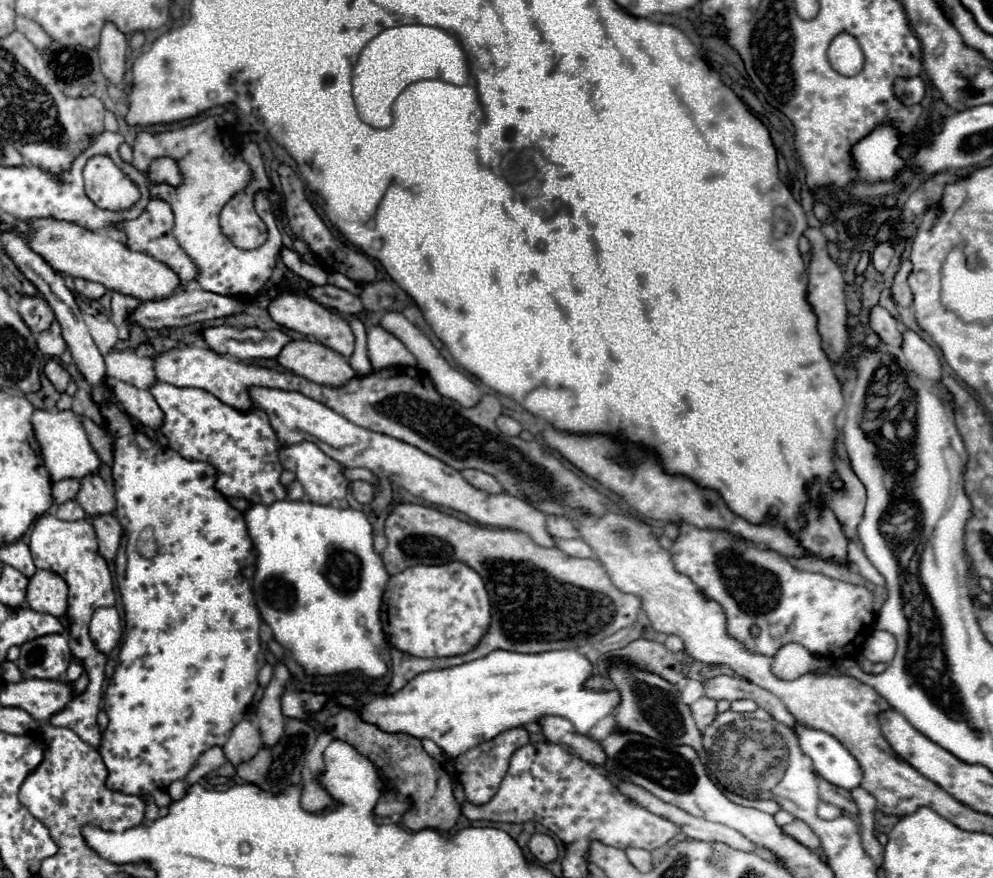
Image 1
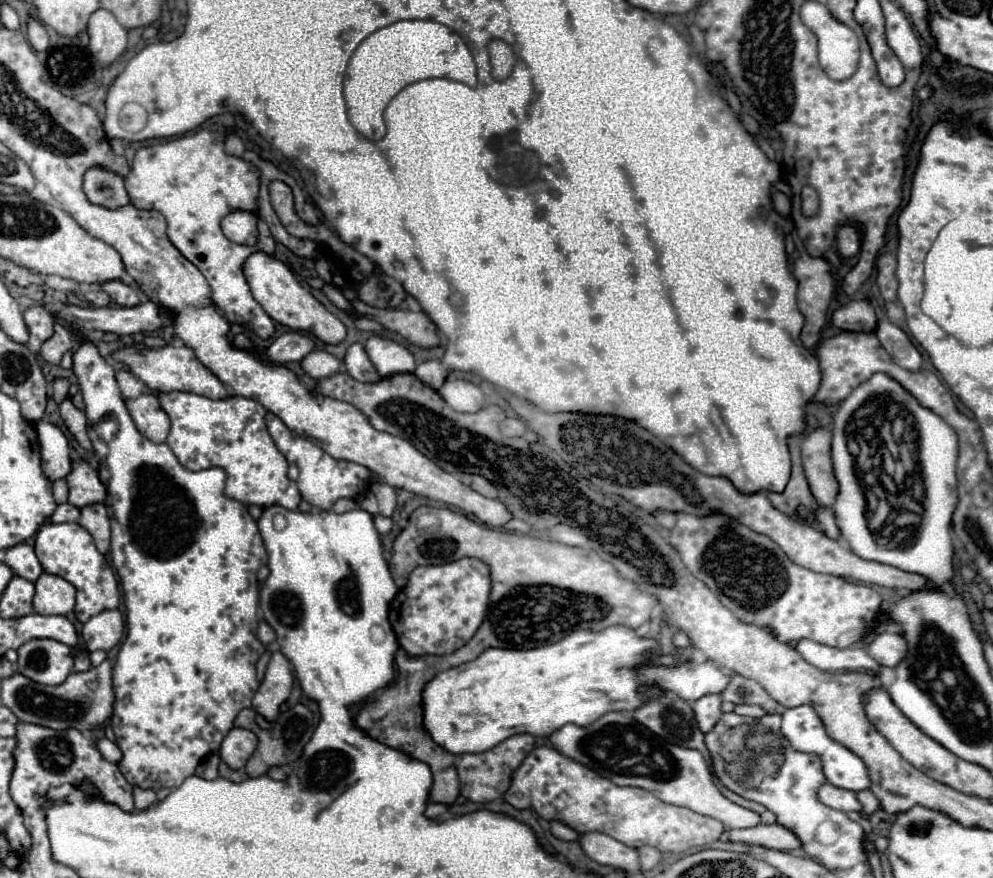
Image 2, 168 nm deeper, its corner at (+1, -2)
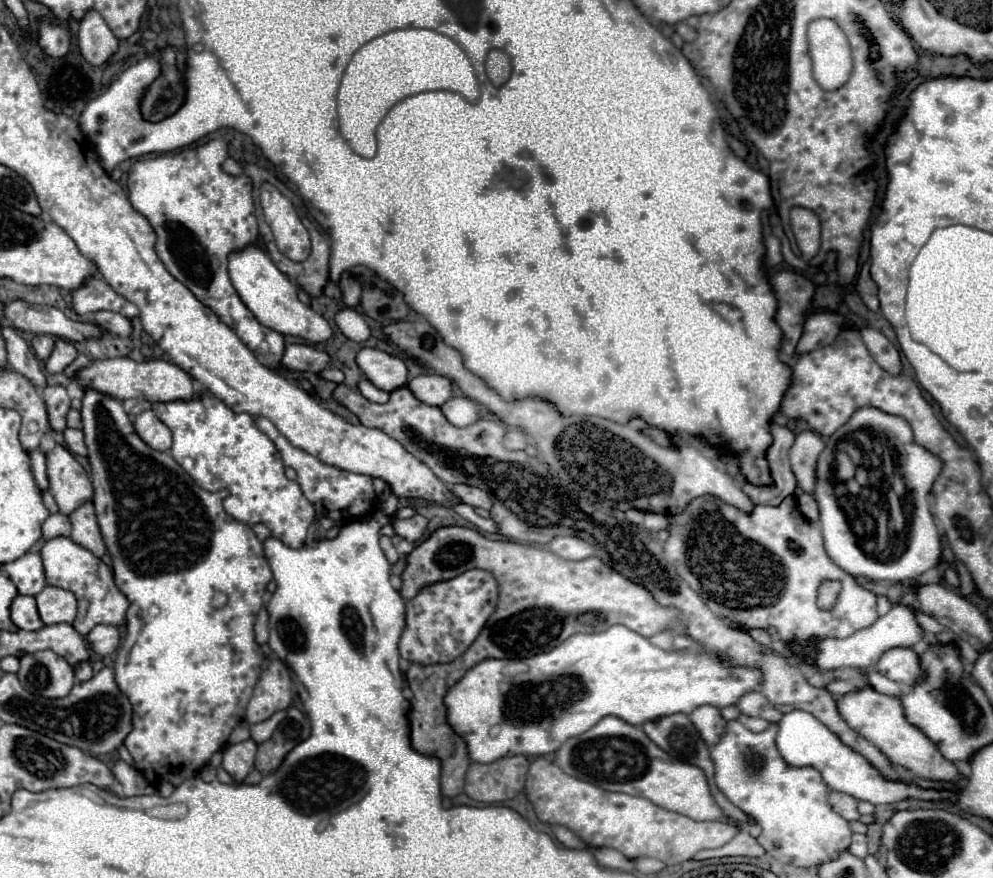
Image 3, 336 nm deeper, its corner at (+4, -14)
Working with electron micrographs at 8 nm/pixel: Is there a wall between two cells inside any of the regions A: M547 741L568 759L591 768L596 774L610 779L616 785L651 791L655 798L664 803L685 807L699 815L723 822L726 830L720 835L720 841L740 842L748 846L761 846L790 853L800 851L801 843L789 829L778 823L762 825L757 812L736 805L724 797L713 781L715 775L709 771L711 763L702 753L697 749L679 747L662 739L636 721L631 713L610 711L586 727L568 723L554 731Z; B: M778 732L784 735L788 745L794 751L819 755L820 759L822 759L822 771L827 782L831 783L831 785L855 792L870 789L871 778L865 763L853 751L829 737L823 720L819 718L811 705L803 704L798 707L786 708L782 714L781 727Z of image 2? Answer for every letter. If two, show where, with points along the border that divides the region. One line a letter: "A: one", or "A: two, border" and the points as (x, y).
A: two, border (760, 824), (743, 828), (726, 828)
B: one

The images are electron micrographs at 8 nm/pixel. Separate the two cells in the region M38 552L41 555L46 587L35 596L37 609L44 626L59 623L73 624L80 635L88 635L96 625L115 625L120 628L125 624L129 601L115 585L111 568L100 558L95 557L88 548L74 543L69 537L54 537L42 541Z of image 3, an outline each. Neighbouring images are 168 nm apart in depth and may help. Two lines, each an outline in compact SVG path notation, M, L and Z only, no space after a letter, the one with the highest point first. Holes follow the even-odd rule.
M54 537L54 539L42 541L42 544L44 547L42 549L38 547L37 550L41 555L47 585L67 589L76 596L77 616L73 622L74 629L85 636L92 628L100 624L122 628L125 624L129 601L115 585L111 568L88 551L88 548L74 543L69 537Z
M46 584L46 587L35 596L35 600L44 626L59 623L73 624L77 616L77 600L67 589Z

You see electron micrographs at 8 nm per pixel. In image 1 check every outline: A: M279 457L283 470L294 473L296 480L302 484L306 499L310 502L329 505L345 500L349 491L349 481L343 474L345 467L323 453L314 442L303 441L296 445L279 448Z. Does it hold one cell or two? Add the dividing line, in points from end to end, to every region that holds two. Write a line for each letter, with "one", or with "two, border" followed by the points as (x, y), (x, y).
A: one

